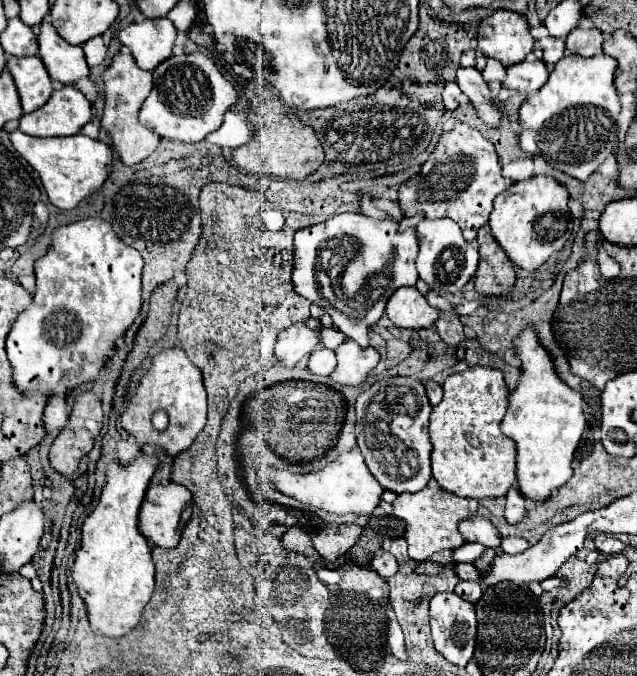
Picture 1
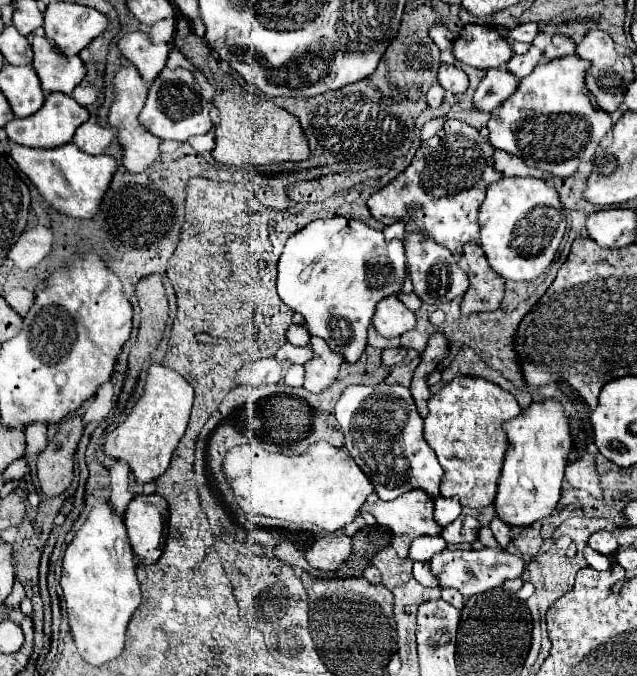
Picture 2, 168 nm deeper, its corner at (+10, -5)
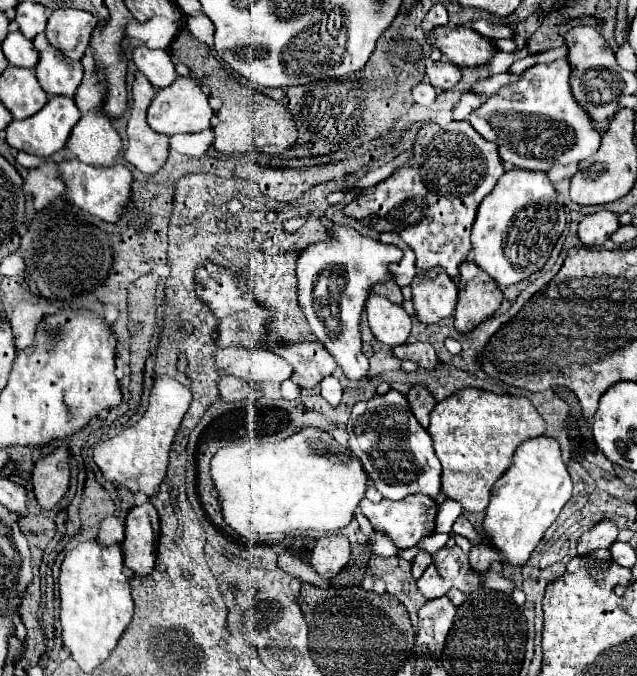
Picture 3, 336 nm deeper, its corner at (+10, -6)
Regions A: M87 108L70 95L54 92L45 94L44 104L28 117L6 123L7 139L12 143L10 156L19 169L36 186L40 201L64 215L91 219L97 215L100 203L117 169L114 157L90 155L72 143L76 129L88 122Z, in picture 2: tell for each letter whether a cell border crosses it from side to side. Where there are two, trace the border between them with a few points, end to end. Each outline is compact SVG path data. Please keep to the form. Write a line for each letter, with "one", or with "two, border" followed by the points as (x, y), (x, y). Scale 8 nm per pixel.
A: two, border (71, 142), (52, 147), (34, 147), (15, 142), (12, 143)

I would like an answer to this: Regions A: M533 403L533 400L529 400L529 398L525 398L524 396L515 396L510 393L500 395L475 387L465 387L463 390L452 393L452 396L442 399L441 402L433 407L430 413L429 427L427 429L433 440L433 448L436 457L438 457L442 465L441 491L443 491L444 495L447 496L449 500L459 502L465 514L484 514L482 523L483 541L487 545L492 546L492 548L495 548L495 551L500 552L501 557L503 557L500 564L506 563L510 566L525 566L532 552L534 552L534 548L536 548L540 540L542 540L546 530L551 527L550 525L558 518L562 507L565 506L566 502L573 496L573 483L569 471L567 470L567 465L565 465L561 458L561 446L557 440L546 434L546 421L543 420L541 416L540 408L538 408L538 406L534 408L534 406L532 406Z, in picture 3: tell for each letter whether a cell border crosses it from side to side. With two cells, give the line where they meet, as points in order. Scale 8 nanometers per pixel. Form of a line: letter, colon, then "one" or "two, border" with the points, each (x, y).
A: two, border (545, 434), (526, 439), (515, 450), (511, 463), (491, 487), (484, 513)

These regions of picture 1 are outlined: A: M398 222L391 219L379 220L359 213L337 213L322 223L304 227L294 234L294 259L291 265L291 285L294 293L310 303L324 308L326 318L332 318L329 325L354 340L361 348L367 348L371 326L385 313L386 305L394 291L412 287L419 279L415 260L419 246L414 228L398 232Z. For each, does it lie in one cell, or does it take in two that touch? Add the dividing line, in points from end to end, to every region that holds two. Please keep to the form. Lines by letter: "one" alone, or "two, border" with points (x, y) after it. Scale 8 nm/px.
A: one

